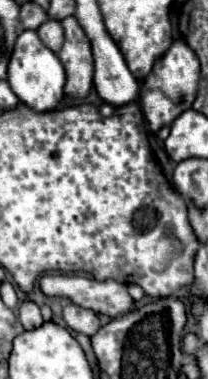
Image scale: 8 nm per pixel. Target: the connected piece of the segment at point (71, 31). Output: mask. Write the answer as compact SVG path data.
M75 16L61 20L61 26L65 30L65 44L57 56L65 66L67 74L65 94L73 98L85 98L93 84L91 40L87 38L85 30L81 28Z

